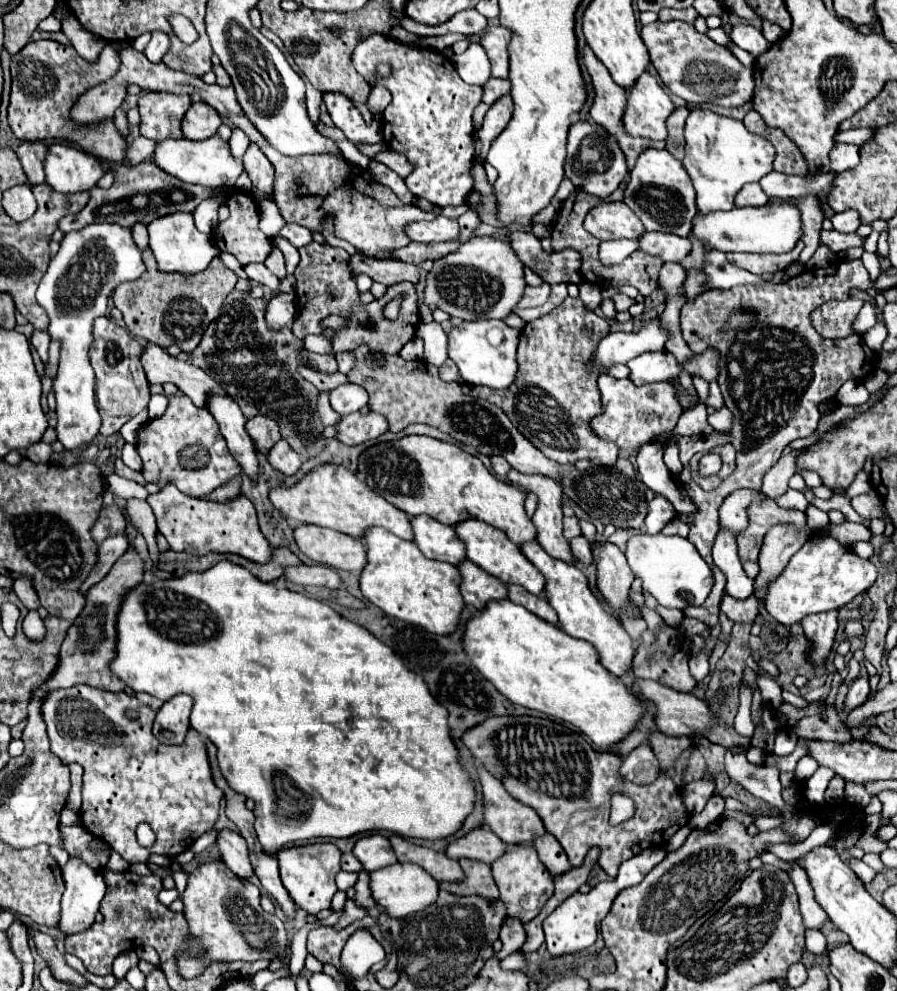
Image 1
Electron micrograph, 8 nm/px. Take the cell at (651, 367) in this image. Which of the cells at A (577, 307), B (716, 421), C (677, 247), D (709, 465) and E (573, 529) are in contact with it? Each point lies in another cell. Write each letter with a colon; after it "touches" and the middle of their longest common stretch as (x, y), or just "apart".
A: apart
B: apart
C: apart
D: apart
E: apart

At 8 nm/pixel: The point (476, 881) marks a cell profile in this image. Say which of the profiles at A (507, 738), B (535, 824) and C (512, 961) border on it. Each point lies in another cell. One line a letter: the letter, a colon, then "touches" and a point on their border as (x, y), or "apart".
A: apart
B: apart
C: apart

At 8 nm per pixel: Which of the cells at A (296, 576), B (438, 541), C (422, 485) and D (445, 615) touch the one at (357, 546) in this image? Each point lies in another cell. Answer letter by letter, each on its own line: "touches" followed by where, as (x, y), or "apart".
A: touches (325, 565)
B: apart
C: apart
D: touches (366, 555)

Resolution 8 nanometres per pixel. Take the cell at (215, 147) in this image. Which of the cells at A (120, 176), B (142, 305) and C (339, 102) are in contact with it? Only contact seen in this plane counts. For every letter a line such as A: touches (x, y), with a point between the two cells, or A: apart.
A: touches (182, 179)
B: apart
C: apart

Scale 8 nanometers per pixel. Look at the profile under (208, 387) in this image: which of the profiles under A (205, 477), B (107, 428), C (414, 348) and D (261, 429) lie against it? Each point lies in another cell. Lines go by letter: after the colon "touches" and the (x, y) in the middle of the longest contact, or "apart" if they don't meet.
A: touches (193, 402)
B: touches (142, 365)
C: apart
D: apart

